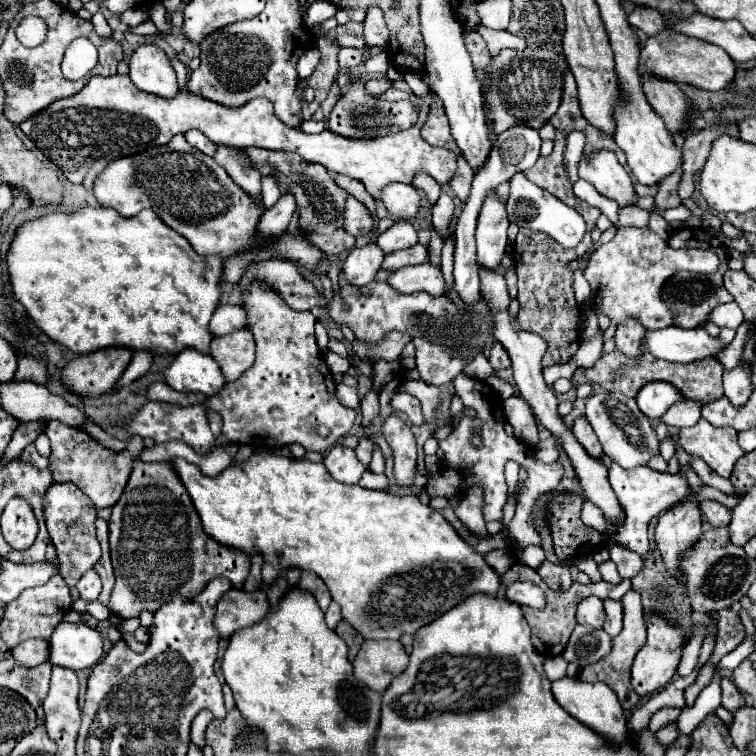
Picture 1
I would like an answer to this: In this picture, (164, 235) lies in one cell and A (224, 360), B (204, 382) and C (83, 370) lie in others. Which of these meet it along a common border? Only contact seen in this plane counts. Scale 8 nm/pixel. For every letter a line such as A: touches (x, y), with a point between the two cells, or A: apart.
A: touches (209, 344)
B: touches (192, 347)
C: touches (107, 347)

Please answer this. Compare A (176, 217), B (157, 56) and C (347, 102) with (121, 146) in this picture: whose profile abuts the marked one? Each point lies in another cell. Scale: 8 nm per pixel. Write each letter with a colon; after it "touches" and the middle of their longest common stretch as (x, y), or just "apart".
A: touches (145, 150)
B: touches (150, 92)
C: touches (379, 135)

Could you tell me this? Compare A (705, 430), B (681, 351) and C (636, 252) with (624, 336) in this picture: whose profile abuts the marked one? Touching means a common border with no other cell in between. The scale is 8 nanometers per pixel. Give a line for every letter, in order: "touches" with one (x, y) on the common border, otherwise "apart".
A: apart
B: touches (641, 339)
C: touches (634, 319)

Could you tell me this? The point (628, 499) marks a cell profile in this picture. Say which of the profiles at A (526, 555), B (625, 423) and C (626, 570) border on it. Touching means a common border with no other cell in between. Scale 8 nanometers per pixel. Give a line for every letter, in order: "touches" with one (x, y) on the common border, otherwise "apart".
A: apart
B: touches (627, 467)
C: touches (630, 550)

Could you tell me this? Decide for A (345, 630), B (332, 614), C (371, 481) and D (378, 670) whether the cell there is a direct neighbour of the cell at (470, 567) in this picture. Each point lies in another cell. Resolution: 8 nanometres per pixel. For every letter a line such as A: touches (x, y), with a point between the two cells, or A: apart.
A: touches (354, 628)
B: touches (340, 608)
C: touches (370, 488)
D: touches (381, 638)

